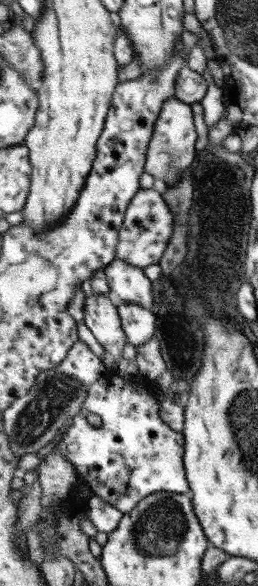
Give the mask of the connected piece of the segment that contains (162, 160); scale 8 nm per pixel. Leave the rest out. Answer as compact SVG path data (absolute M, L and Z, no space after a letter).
M173 96L163 104L159 119L155 123L153 139L147 152L145 172L153 176L157 185L176 186L182 178L182 172L187 171L197 158L195 146L197 146L197 128L193 120L193 108Z

